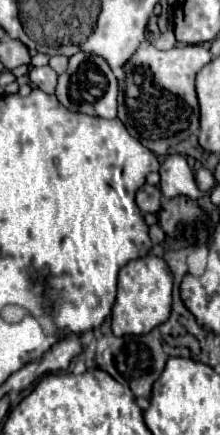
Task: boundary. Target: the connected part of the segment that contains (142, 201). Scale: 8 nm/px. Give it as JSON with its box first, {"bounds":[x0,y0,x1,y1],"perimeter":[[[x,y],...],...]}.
{"bounds":[136,185,160,213],"perimeter":[[[142,185],[136,193],[136,205],[142,213],[158,213],[160,211],[160,191],[154,185]]]}

